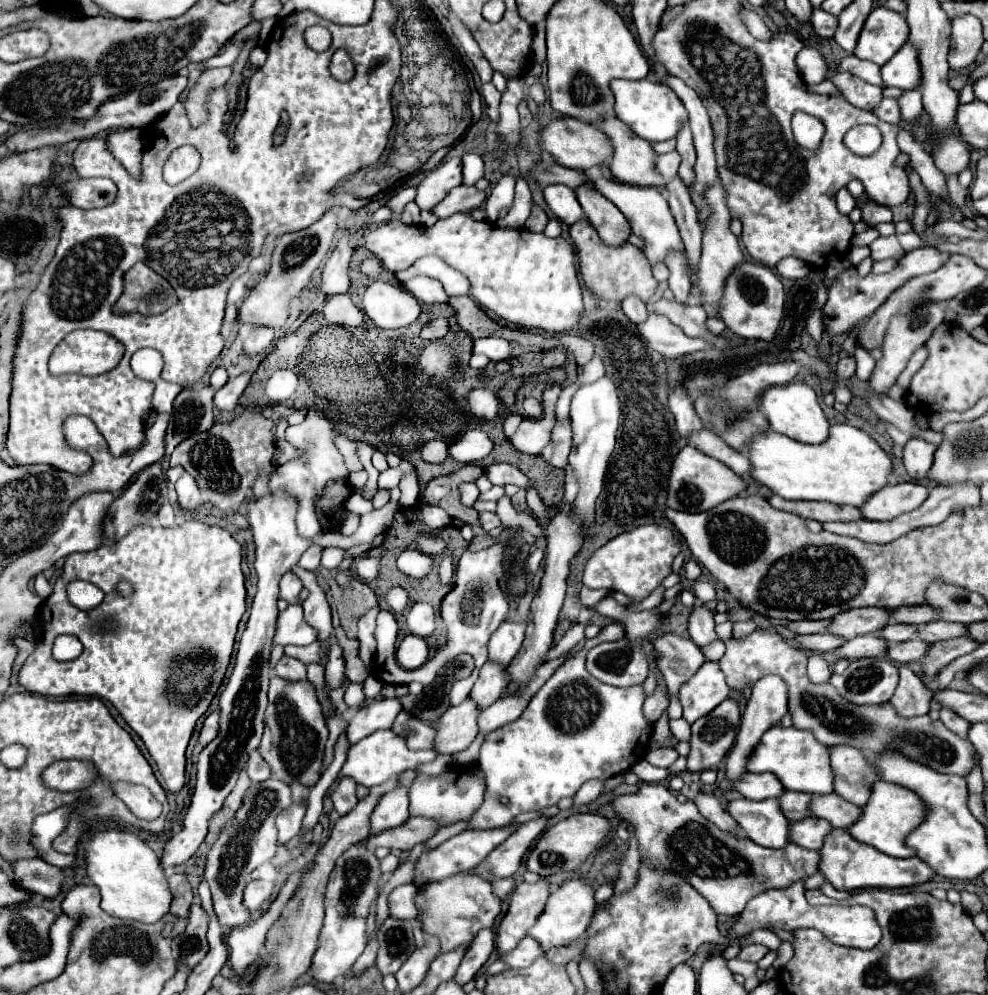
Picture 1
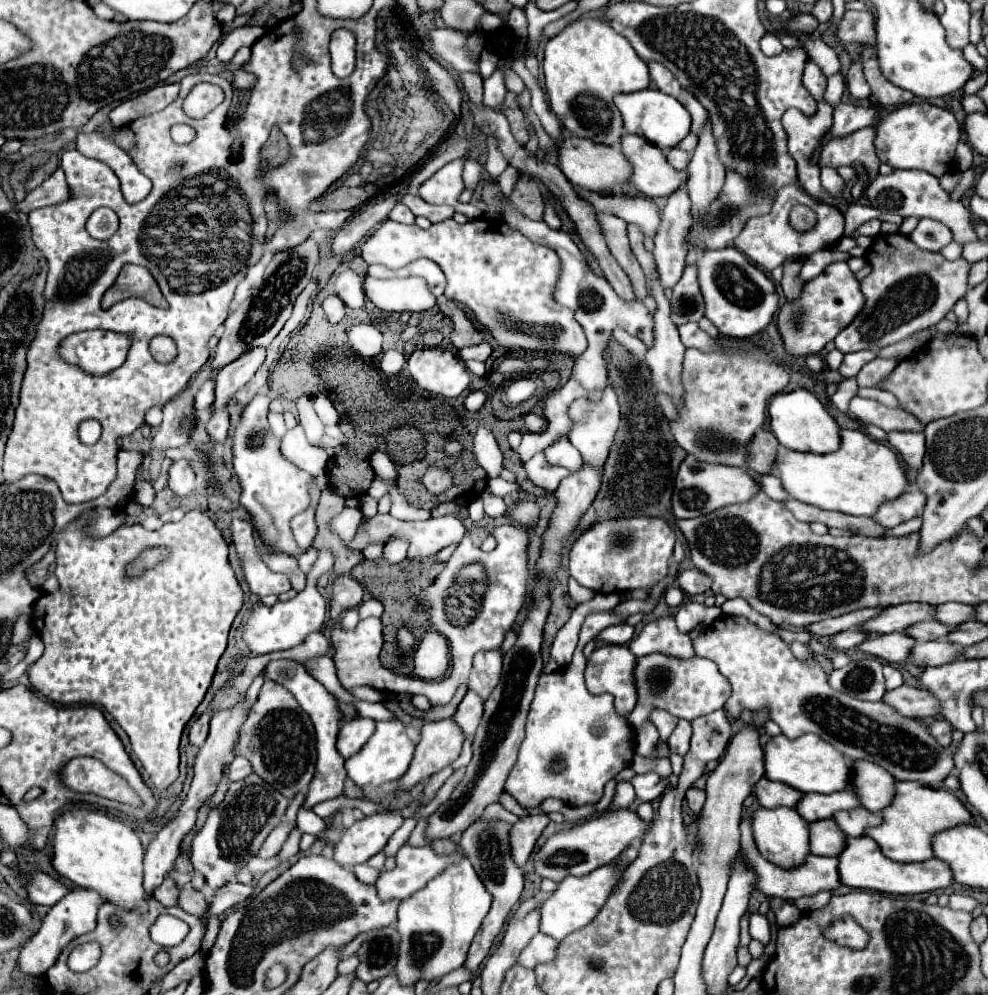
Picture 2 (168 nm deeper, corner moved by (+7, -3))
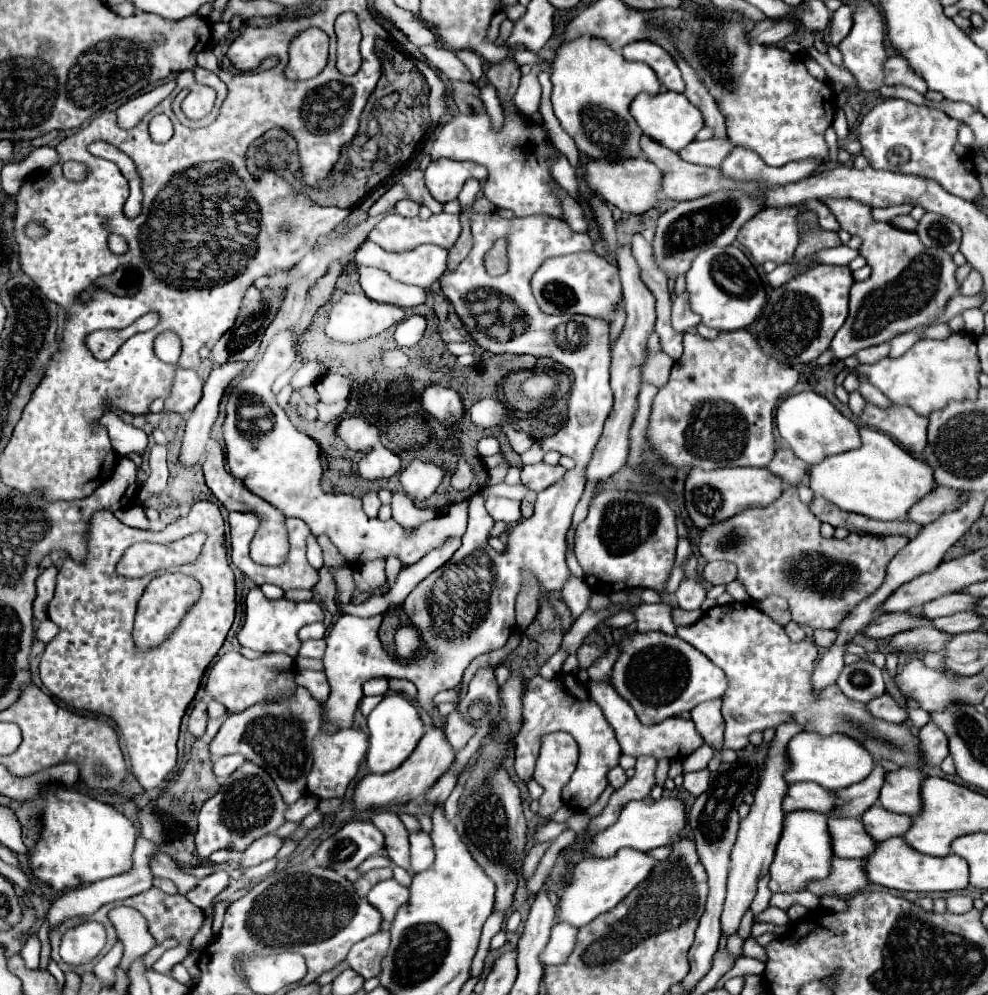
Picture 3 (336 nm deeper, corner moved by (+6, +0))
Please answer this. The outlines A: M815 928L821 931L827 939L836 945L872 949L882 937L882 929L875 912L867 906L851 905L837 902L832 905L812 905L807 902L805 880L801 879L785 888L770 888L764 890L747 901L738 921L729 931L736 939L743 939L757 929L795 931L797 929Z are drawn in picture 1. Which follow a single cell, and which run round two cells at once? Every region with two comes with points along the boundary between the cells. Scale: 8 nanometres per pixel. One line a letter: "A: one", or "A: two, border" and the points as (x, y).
A: one

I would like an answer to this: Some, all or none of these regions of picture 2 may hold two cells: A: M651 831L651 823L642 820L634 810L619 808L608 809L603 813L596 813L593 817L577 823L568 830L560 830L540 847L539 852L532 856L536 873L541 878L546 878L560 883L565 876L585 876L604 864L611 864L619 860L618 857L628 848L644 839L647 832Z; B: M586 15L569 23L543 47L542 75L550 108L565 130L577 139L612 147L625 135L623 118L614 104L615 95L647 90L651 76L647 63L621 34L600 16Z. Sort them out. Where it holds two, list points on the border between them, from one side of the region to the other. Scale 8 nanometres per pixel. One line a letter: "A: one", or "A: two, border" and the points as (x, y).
A: one
B: one

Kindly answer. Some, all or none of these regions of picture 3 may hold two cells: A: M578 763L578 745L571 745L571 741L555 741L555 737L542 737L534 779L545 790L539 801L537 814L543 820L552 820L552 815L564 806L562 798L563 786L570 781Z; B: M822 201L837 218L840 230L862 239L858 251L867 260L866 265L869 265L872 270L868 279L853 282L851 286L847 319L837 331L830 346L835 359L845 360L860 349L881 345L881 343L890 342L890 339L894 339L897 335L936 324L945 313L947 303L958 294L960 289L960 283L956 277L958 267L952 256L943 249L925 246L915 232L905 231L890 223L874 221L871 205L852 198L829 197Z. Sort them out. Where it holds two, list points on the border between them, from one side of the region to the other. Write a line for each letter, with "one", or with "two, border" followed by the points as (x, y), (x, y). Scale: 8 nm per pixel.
A: one
B: one

